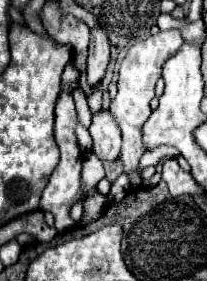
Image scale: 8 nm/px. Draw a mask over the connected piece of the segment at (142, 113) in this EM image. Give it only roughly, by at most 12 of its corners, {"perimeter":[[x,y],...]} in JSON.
{"perimeter":[[177,28],[129,48],[109,114],[121,128],[121,164],[141,186],[143,124],[161,66],[183,42]]}

